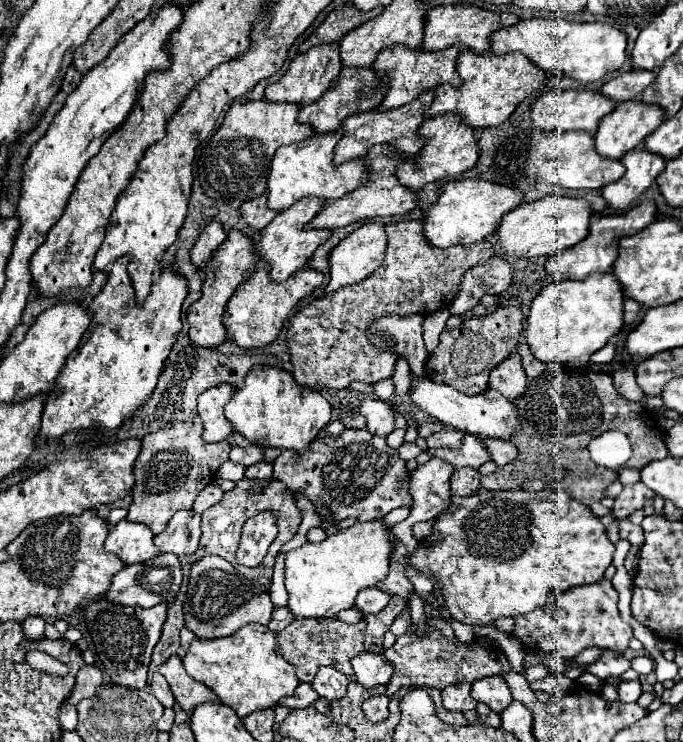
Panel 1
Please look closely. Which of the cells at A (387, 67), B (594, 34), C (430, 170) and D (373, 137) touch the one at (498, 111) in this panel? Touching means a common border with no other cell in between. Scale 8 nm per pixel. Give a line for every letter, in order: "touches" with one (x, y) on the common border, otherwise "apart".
A: touches (458, 73)
B: touches (524, 55)
C: touches (455, 113)
D: touches (430, 104)

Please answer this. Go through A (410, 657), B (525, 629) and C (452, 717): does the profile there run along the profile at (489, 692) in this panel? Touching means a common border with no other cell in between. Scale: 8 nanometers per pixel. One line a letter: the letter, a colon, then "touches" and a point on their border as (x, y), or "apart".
A: touches (485, 676)
B: apart
C: apart

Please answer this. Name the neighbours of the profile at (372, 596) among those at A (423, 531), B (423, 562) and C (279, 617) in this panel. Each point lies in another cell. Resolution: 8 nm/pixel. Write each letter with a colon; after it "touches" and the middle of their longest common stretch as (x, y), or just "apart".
A: apart
B: apart
C: apart

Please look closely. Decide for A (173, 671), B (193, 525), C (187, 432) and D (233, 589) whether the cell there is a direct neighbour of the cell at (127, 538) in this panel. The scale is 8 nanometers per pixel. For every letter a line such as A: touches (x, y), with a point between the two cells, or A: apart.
A: apart
B: touches (155, 544)
C: touches (143, 524)
D: apart

